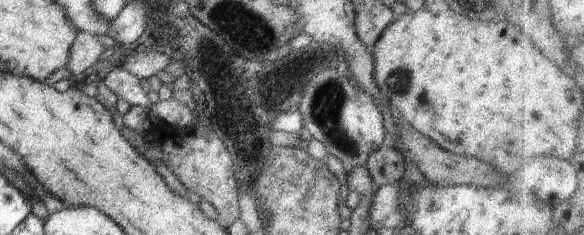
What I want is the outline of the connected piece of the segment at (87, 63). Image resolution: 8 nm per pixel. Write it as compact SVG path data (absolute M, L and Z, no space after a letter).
M80 31L72 43L70 60L66 68L73 75L81 75L93 64L100 62L105 46L99 42L97 35Z

